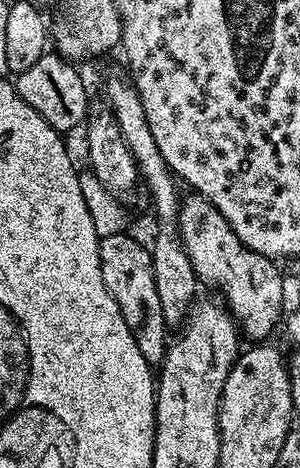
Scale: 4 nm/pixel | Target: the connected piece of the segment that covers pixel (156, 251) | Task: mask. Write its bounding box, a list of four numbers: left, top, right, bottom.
[105,78,200,328]

